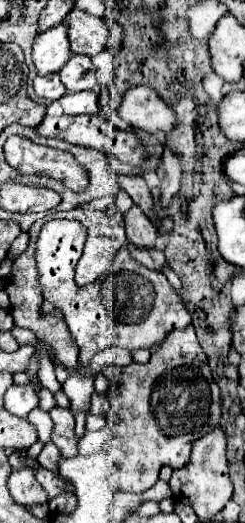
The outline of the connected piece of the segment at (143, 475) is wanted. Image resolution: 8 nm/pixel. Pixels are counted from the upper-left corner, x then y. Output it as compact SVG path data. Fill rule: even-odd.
M188 325L184 329L174 329L166 335L166 339L152 351L150 363L130 363L126 367L112 367L114 377L110 379L108 399L110 399L110 413L114 413L120 423L108 423L106 427L96 432L86 432L79 441L79 455L90 453L94 449L96 463L109 469L109 486L113 491L130 491L142 493L150 489L158 481L158 471L164 465L172 469L180 469L186 465L190 455L190 445L202 433L218 427L220 423L220 389L212 379L212 371L208 367L208 359L198 345L194 327Z

